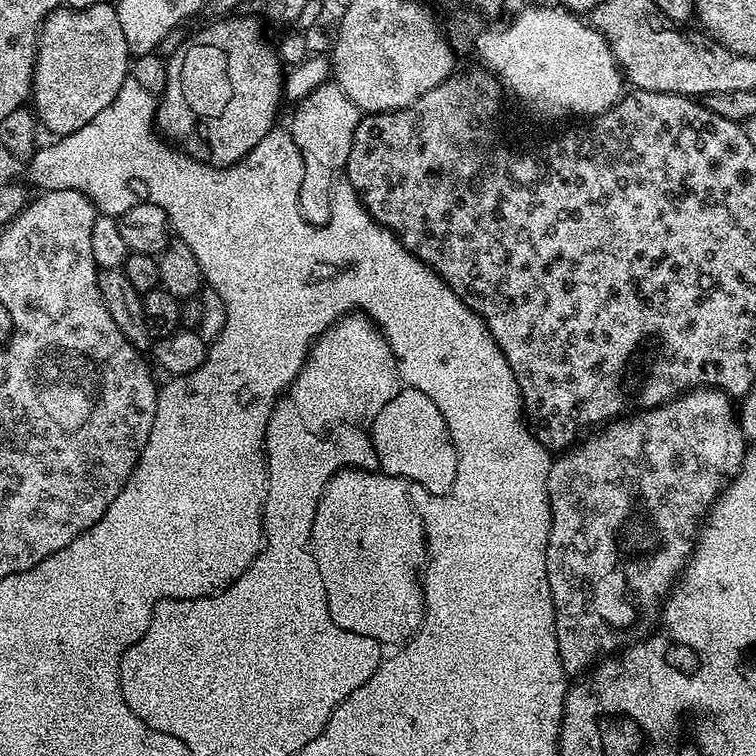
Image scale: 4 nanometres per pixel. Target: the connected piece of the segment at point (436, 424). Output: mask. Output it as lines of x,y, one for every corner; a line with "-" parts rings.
408,385
401,387
400,392
371,417
370,435
378,454
379,471
392,478
420,484
428,493
446,490
454,476
454,456
440,413
426,394

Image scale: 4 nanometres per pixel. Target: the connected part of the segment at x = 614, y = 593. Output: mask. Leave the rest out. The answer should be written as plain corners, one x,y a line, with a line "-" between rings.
693,388
666,404
647,408
645,412
625,414
603,425
553,459
548,475
548,501
552,511
552,525
546,546
546,570
552,605
556,607
558,654
565,673
587,673
597,661
619,649
616,647
620,644
620,636
616,632
626,631
639,616
646,615
651,608
659,609
663,605
672,590
672,585
680,579
680,573
692,559
692,549
696,543
698,529
704,517
708,515
708,509
720,497
732,477
740,471
740,463
744,461
745,451
746,441
740,429
740,418
730,397
718,388

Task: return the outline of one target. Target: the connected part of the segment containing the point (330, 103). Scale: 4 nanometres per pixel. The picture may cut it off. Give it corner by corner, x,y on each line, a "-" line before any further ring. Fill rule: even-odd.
334,82
319,84
295,105
292,112
292,141
298,146
304,163
302,186
298,194
300,212
308,224
327,224
332,213
332,187
338,183
336,176
345,171
350,158
350,146
354,142
354,130
361,118
361,110
346,98
346,94

